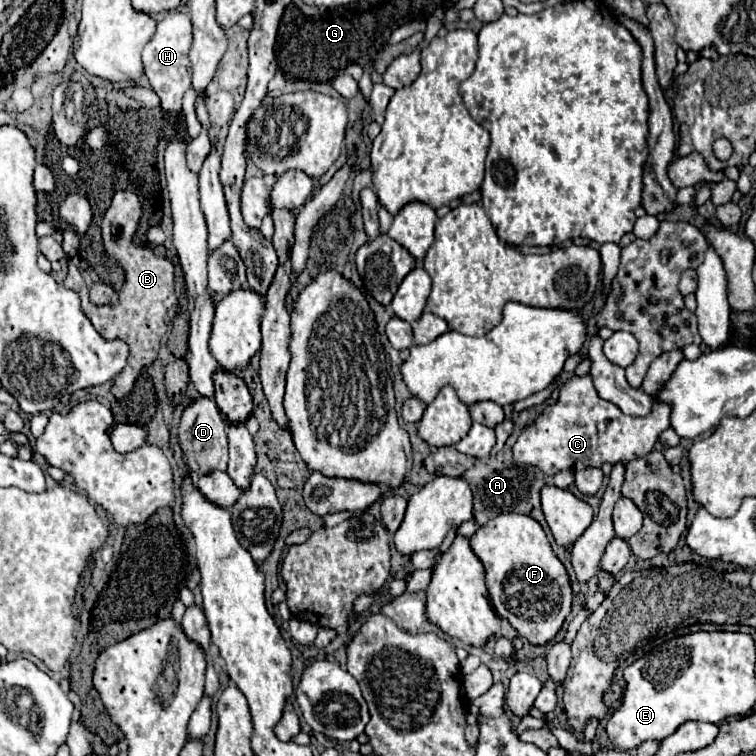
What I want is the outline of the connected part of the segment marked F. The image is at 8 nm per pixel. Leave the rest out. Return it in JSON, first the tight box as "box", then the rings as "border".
{"box":[469,513,573,645],"border":[[[501,513],[499,517],[487,521],[483,527],[479,527],[469,541],[471,541],[471,549],[475,551],[475,555],[481,559],[481,563],[485,567],[485,583],[487,583],[487,591],[491,597],[491,605],[497,611],[497,615],[501,619],[507,619],[511,623],[511,627],[521,637],[525,637],[529,643],[543,645],[543,643],[551,641],[571,611],[573,593],[571,593],[567,571],[565,571],[563,563],[557,559],[557,555],[553,553],[543,527],[529,515]]]}

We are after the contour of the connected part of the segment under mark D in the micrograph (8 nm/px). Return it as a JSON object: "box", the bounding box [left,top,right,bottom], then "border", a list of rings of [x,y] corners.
{"box":[177,397,229,475],"border":[[[199,397],[195,403],[183,409],[183,417],[179,423],[177,439],[181,453],[185,457],[185,463],[189,471],[197,475],[209,475],[213,471],[227,471],[227,461],[229,461],[229,449],[227,449],[227,423],[223,415],[219,413],[215,401],[207,397]]]}

